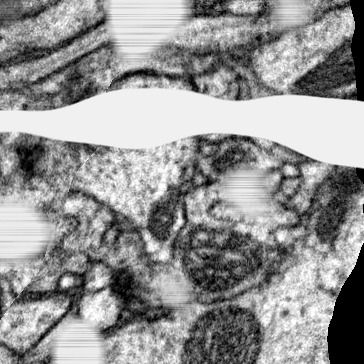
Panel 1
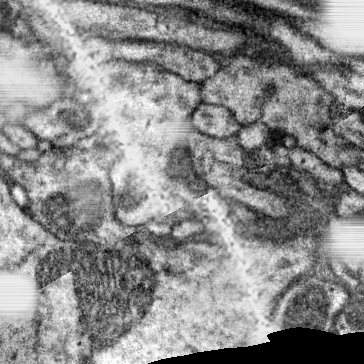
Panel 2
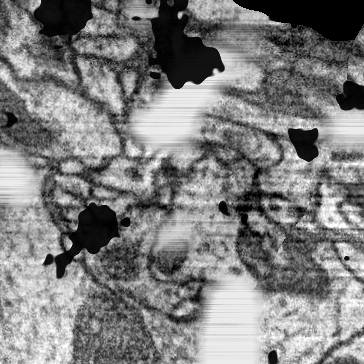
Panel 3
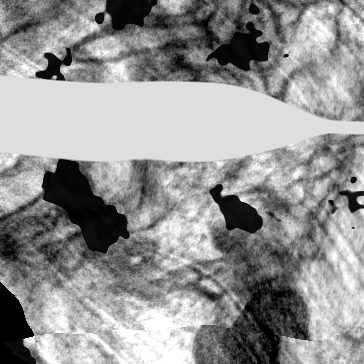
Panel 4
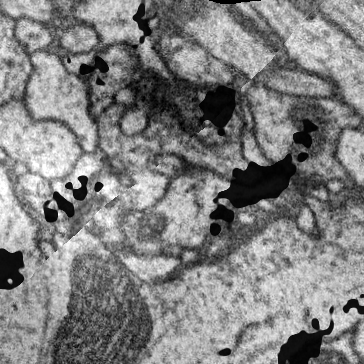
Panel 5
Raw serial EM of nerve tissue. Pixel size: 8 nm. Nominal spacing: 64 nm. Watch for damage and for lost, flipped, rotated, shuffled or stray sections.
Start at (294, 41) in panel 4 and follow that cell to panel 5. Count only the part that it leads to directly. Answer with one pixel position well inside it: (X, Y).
(52, 94)

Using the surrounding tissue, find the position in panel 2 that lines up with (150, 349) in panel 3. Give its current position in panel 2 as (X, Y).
(149, 272)

